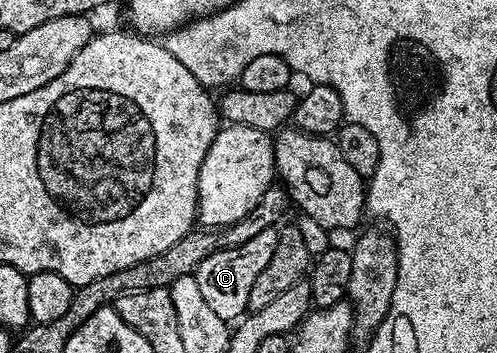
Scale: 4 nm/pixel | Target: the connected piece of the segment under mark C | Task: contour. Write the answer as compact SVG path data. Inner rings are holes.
M275 228L261 230L261 234L249 238L249 242L244 242L241 246L217 250L209 254L205 262L196 266L193 275L197 278L201 295L220 318L235 322L247 312L249 289L253 287L253 281L259 277L261 270L265 270L269 258L273 258L273 250L277 250L278 237L279 233Z

